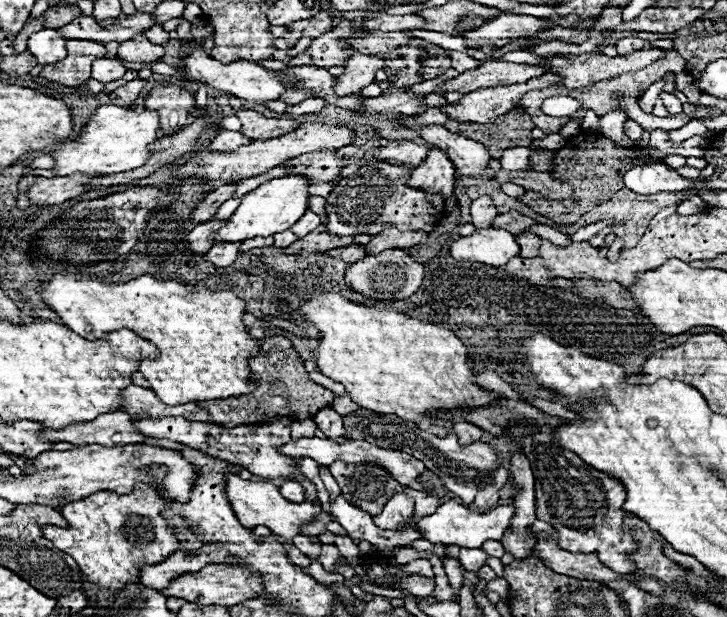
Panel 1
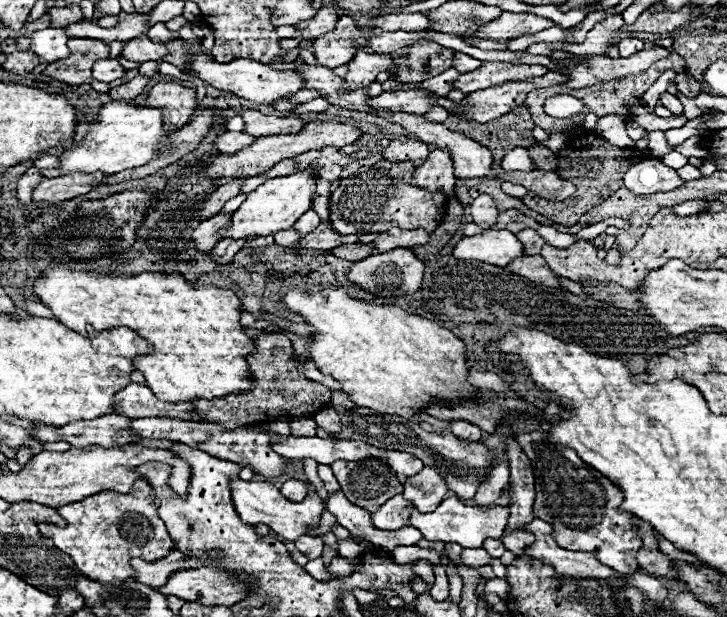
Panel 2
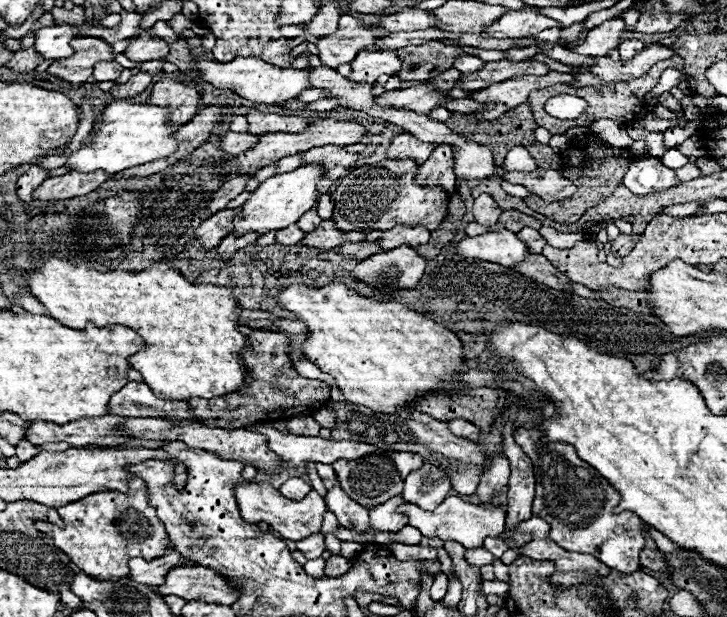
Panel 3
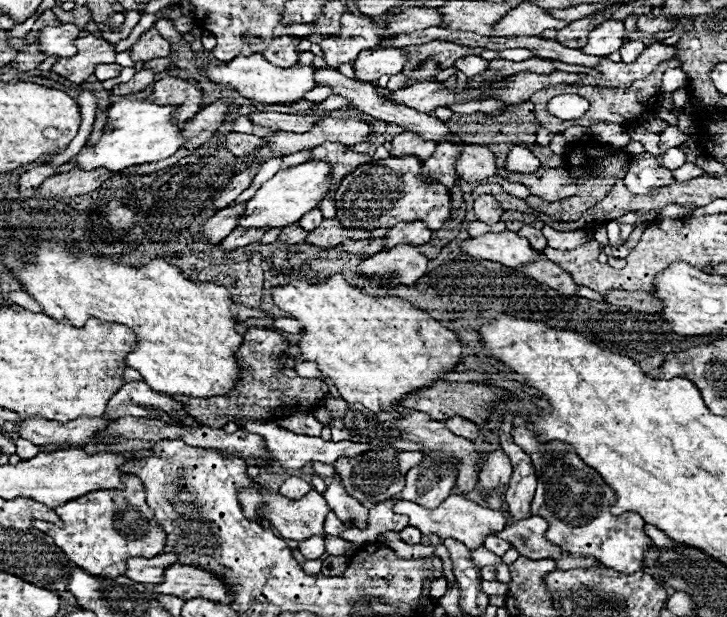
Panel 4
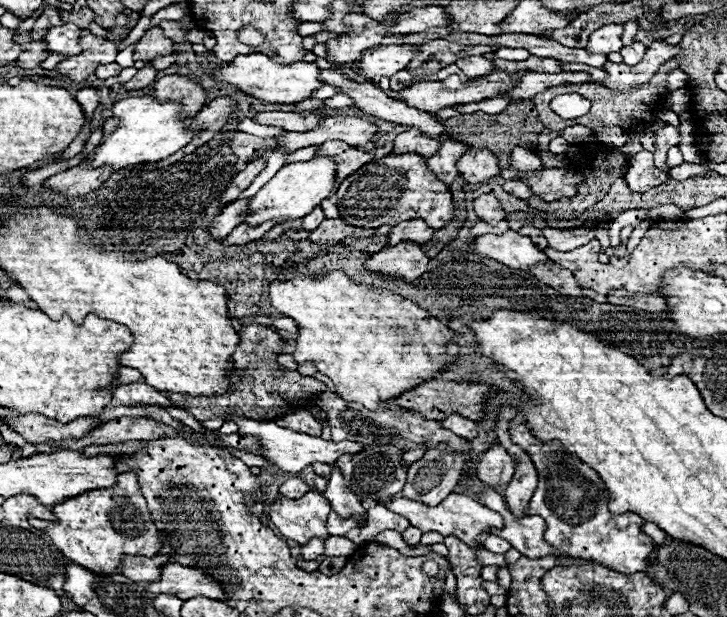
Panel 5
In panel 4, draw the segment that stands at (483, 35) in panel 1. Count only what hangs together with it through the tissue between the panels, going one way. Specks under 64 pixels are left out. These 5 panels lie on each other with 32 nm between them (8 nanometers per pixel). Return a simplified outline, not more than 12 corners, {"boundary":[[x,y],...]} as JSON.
{"boundary":[[522,2],[494,24],[492,36],[536,36],[564,28],[540,6]]}

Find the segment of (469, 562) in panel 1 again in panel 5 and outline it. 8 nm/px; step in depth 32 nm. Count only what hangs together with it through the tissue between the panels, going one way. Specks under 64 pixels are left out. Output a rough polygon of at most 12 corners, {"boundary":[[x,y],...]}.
{"boundary":[[485,548],[476,550],[476,560],[482,566],[504,566],[504,556]]}

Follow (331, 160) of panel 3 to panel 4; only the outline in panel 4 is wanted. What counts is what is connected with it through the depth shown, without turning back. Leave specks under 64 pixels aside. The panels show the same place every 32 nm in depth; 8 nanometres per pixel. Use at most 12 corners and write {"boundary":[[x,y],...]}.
{"boundary":[[344,144],[312,148],[310,160],[328,160],[338,180],[364,164],[368,156]]}

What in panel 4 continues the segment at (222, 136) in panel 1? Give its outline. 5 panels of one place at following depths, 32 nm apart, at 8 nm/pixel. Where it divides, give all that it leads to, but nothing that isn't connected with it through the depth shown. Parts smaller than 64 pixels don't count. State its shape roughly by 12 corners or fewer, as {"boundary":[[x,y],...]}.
{"boundary":[[228,132],[224,148],[234,156],[250,154],[262,138]]}

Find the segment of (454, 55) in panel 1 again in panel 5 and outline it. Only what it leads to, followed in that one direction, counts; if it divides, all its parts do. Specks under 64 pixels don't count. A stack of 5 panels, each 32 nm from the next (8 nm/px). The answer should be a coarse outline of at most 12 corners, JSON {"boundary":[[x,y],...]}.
{"boundary":[[482,56],[460,58],[458,66],[468,78],[484,76],[492,62]]}

